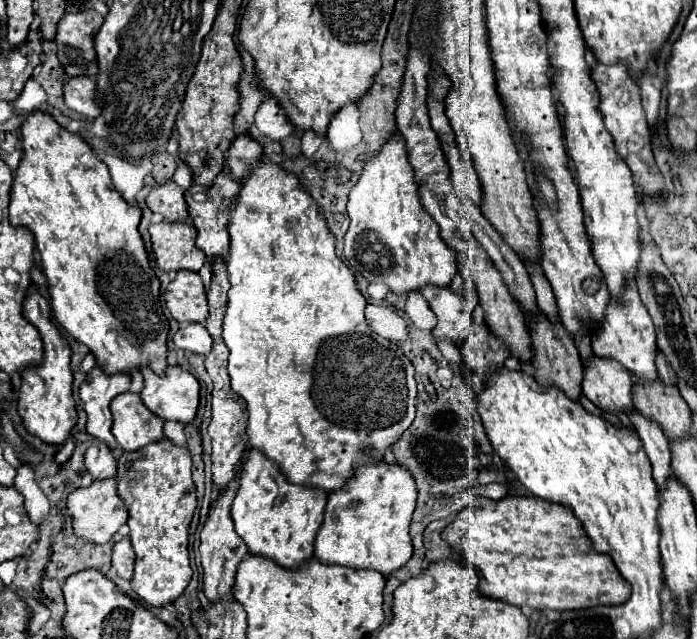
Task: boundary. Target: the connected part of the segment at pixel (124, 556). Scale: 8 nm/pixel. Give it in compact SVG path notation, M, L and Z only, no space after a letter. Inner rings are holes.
M123 538L113 548L113 568L117 570L117 574L121 578L131 580L133 578L133 566L135 566L135 552L131 548L129 538Z

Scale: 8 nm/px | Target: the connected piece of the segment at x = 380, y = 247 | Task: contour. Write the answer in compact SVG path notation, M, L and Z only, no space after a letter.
M399 130L391 132L387 142L369 158L363 166L363 174L349 194L347 212L351 226L345 234L345 256L355 272L359 272L367 282L383 282L397 294L407 294L409 290L419 290L425 284L449 286L453 274L459 270L455 262L455 250L445 244L439 234L437 222L429 216L419 198L419 186L415 182L415 172L407 160L405 140Z

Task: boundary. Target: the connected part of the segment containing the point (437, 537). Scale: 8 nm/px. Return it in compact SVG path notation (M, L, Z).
M437 520L437 522L431 522L425 528L423 542L425 542L425 548L427 548L427 560L429 562L451 558L451 546L441 538L441 532L445 530L445 526L447 526L445 520Z

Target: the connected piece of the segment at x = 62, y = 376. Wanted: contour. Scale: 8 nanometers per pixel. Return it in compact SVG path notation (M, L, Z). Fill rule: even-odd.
M31 288L25 300L25 316L27 320L39 330L43 340L43 362L41 366L31 366L21 372L23 384L19 392L19 404L17 412L23 420L23 426L29 434L41 438L45 444L63 446L71 438L71 430L77 424L77 412L75 412L75 400L73 400L73 374L71 374L71 348L67 340L59 334L57 326L51 322L51 304L47 298L35 292L37 288Z

